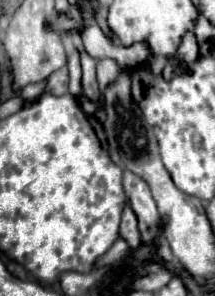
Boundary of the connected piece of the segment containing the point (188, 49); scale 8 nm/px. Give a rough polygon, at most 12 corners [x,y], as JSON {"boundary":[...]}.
{"boundary":[[185,32],[173,60],[163,70],[165,80],[175,68],[193,64],[199,56],[193,32]]}

